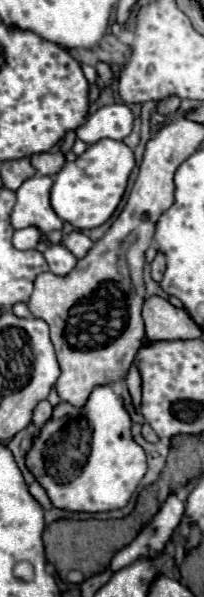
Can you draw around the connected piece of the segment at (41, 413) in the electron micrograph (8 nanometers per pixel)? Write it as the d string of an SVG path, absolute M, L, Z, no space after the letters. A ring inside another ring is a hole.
M47 400L39 402L39 406L33 412L33 424L35 424L35 428L43 428L43 424L51 418L51 412L53 412L53 406Z

